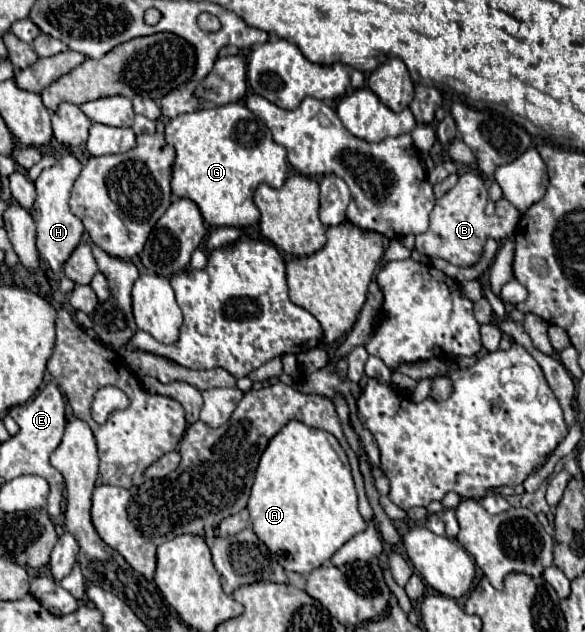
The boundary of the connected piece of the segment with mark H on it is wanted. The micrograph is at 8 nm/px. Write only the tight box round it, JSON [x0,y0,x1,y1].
[32,155,84,279]

